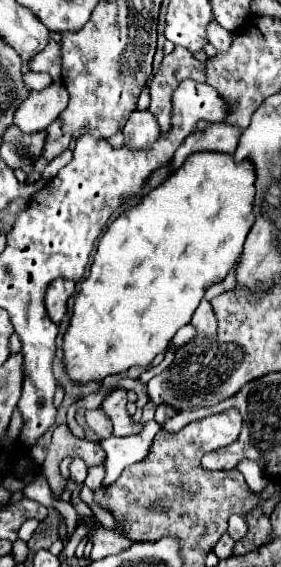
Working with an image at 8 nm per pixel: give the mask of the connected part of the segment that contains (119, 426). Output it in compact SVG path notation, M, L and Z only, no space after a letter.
M118 388L114 390L104 402L102 402L102 410L110 416L114 430L114 436L128 436L128 434L136 434L142 426L140 424L132 424L130 416L126 412L126 390Z

